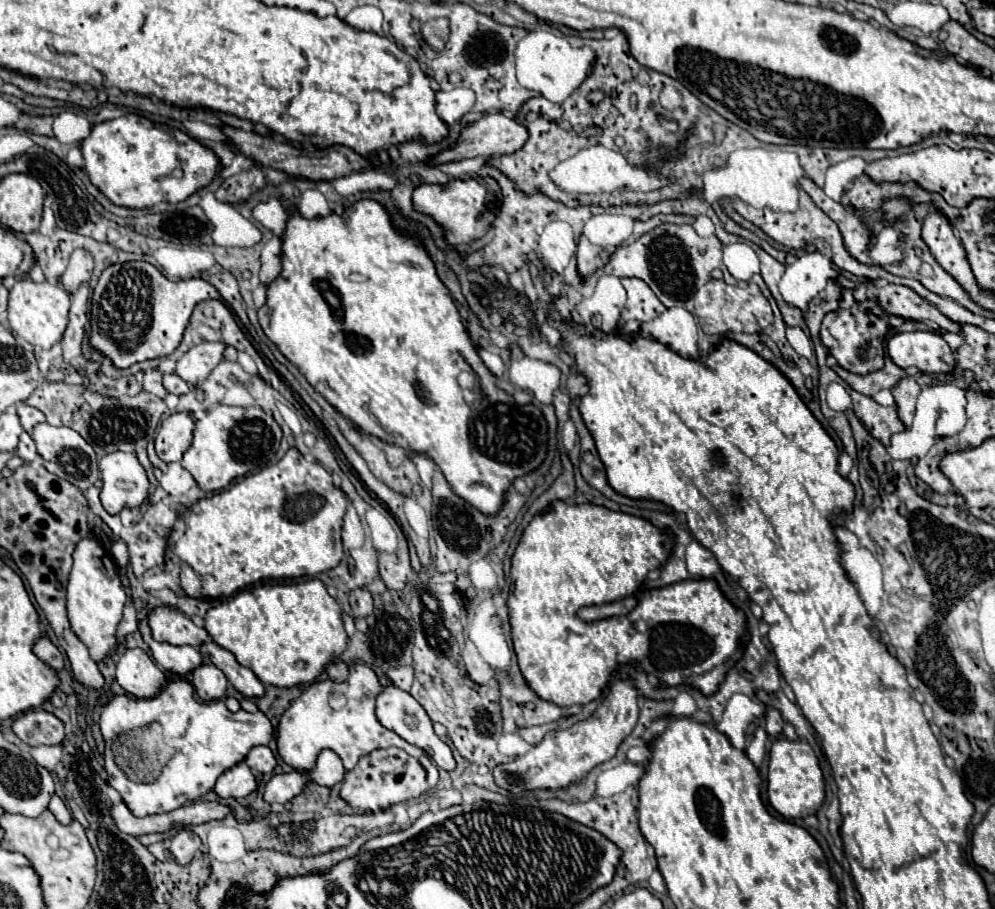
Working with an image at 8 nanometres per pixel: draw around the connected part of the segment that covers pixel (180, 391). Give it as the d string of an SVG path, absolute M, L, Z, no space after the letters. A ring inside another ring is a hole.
M171 373L171 375L165 375L163 377L163 385L169 393L175 393L175 395L185 395L189 393L189 385L177 375L177 373Z

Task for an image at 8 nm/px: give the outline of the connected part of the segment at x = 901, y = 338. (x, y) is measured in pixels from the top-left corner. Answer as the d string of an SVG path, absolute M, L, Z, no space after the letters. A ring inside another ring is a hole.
M931 331L897 333L887 343L887 353L901 369L917 367L923 373L951 373L955 357L943 337Z

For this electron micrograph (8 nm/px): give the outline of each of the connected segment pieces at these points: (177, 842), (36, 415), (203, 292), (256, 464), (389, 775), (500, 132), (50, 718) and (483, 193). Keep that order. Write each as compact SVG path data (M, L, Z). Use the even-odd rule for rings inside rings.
M179 829L173 837L171 837L171 845L169 845L169 851L175 855L175 859L181 863L181 865L187 865L195 851L201 847L201 839L191 833L191 829Z
M25 403L17 405L15 411L17 411L17 415L21 419L21 425L23 425L25 431L31 431L37 423L45 423L47 421L47 417L43 417L43 413L39 413L39 409L35 409L31 405L25 405Z
M145 261L109 265L93 291L89 345L117 369L127 369L147 359L167 357L181 343L193 307L205 299L221 299L221 295L203 279L169 281L155 265Z
M217 405L203 419L195 421L193 443L185 451L181 465L193 475L203 491L219 491L233 479L257 473L275 461L283 431L261 407Z
M397 747L375 749L369 755L361 757L355 769L345 773L339 797L347 801L353 809L361 809L361 811L375 809L375 807L389 807L419 797L421 793L433 789L437 785L437 779L439 779L437 767L427 755L417 759Z
M497 111L467 125L457 141L457 147L439 153L433 159L433 163L461 161L477 155L497 157L505 153L515 153L525 143L527 143L527 129L523 129L519 121L505 117L503 113Z
M33 709L13 723L17 737L29 745L61 745L65 739L63 721L43 709Z
M473 177L449 179L447 183L421 183L419 187L415 187L413 209L423 213L423 215L429 215L439 227L443 227L447 242L457 247L466 244L466 233L463 233L463 229L467 229L467 245L485 237L489 227L485 225L483 231L479 229L479 223L483 221L483 217L479 213L479 203L481 205L485 203L491 211L495 211L497 209L497 197L499 197L499 183L493 177L483 177L483 185Z

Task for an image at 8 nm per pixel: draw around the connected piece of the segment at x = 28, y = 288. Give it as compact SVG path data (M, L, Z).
M21 277L21 279L17 279L17 283L13 285L11 295L9 295L7 313L9 313L11 331L35 347L49 349L63 337L63 333L67 329L69 303L71 303L69 293L63 289L61 283L49 283L49 281L35 283L29 277Z

